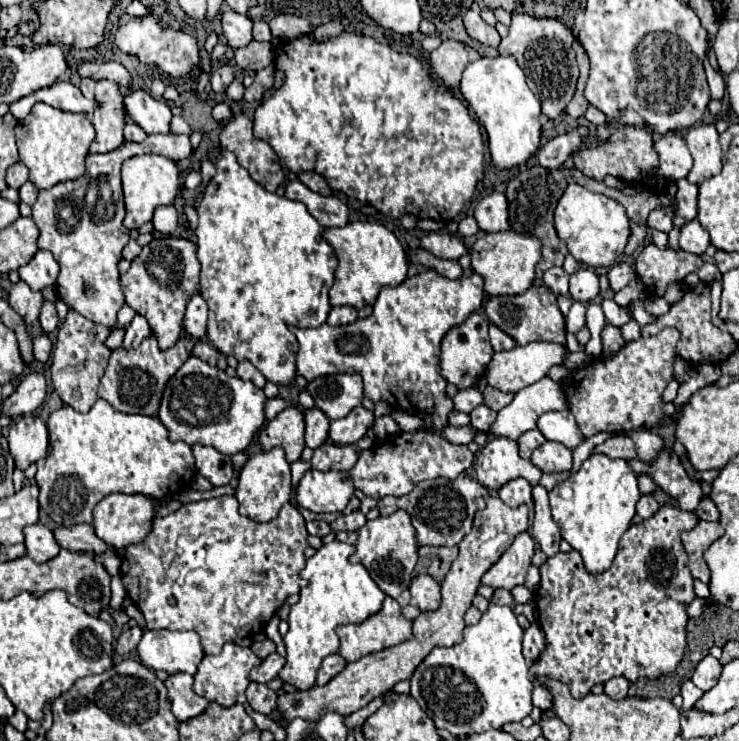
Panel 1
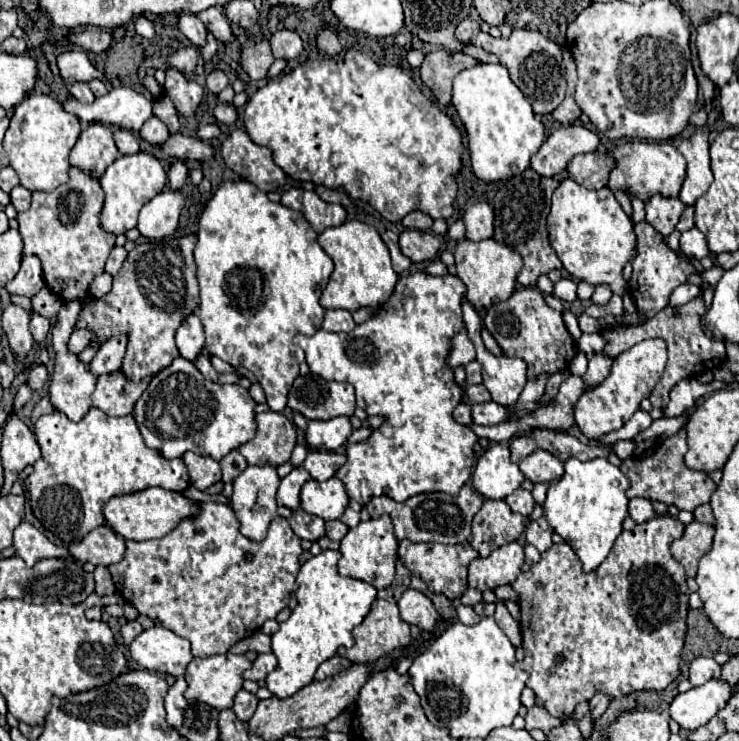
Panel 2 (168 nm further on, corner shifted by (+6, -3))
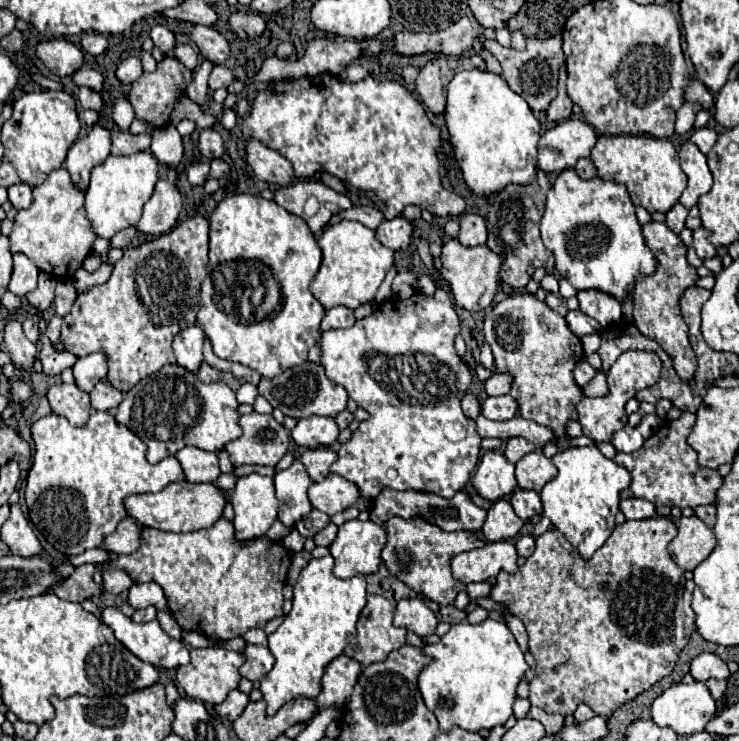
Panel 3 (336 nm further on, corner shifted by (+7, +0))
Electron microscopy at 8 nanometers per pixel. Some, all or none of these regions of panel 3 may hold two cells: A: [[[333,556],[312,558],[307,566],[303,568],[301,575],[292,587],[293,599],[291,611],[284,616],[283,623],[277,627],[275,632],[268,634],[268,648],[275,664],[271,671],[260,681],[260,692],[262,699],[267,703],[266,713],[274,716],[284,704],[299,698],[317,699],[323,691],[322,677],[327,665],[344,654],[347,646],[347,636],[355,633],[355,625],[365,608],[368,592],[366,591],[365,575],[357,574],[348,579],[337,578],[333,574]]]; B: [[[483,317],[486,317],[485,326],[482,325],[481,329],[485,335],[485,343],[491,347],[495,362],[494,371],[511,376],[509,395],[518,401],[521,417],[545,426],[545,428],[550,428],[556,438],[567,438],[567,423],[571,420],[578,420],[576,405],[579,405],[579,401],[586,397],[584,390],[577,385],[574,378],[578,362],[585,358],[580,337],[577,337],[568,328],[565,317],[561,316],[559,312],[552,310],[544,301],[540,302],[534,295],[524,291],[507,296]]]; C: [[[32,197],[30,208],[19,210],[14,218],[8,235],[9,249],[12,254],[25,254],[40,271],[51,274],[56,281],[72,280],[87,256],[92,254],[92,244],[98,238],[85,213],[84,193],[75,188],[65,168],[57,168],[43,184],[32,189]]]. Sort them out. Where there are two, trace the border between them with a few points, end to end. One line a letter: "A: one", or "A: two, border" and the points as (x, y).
A: one
B: one
C: one

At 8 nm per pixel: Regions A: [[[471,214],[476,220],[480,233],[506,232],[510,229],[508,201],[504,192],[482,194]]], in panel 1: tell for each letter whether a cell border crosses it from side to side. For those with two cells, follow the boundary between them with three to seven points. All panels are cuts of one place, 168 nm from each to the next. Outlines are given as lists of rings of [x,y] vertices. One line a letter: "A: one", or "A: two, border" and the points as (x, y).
A: one

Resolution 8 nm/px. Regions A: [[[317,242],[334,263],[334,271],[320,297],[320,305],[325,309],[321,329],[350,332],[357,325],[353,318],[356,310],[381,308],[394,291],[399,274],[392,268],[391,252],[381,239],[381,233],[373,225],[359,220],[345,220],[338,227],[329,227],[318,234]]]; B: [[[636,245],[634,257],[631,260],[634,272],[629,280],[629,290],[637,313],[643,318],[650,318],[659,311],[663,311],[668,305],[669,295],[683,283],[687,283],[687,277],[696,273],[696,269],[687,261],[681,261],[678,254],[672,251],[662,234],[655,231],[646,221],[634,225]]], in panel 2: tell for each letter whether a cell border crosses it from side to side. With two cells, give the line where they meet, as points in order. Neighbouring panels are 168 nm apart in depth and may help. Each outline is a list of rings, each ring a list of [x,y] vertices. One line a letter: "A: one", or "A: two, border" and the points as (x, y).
A: two, border (325, 310), (327, 308), (345, 308), (353, 313)
B: one

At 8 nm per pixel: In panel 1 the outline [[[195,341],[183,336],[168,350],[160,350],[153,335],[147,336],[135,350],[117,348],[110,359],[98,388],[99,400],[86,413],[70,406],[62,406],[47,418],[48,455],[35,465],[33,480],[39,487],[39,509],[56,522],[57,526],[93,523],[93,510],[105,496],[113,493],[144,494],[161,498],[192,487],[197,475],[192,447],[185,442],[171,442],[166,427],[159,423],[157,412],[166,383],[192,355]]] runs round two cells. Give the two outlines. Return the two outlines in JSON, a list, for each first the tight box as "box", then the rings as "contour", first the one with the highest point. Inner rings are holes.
[{"box":[98,335,195,416],"contour":[[[153,335],[147,336],[135,350],[117,348],[111,351],[110,359],[98,388],[99,399],[106,400],[117,412],[157,416],[159,400],[166,383],[180,366],[192,355],[195,341],[183,336],[168,350],[160,350]]]},{"box":[33,400,197,526],"contour":[[[96,400],[86,413],[70,406],[62,406],[47,418],[48,455],[35,465],[33,480],[39,487],[39,509],[56,522],[57,526],[93,523],[93,510],[105,496],[113,493],[144,494],[161,498],[192,487],[197,475],[192,447],[185,442],[171,442],[166,427],[162,427],[157,416],[117,412],[106,400]]]}]

